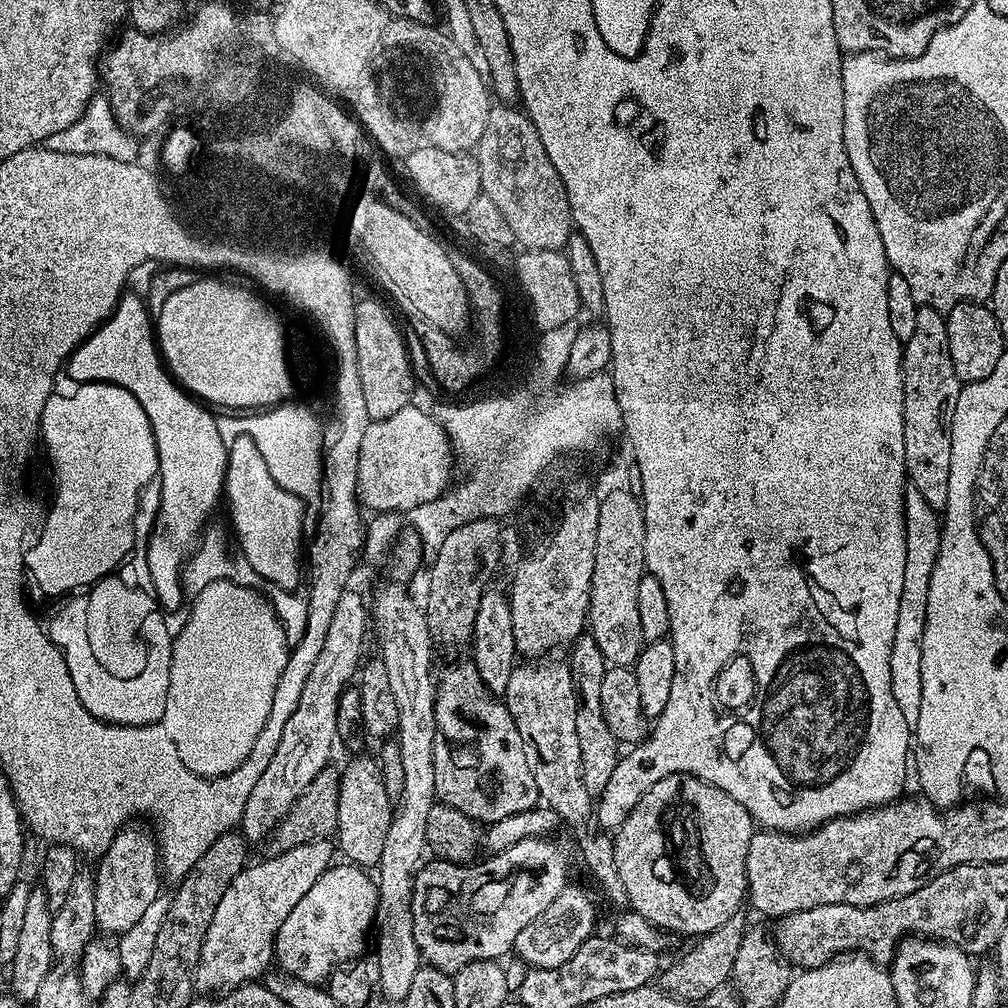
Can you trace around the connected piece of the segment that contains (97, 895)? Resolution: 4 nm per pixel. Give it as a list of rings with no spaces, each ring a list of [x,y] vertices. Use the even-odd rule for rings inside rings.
[[[125,826],[114,838],[103,856],[99,857],[94,883],[95,925],[101,933],[121,934],[130,930],[138,918],[150,907],[150,902],[161,895],[160,850],[155,835],[147,827]],[[148,831],[148,832],[147,832]]]

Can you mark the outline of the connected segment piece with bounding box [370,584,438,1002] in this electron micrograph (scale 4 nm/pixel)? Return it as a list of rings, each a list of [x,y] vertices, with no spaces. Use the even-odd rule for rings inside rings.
[[[380,584],[376,588],[376,593],[370,596],[370,620],[374,625],[374,636],[380,639],[380,652],[378,652],[379,659],[384,661],[386,666],[386,678],[390,678],[390,690],[394,690],[394,698],[398,706],[398,718],[396,719],[396,726],[398,729],[398,743],[402,750],[402,767],[404,769],[404,785],[402,786],[402,794],[400,795],[398,803],[395,805],[392,821],[390,822],[390,831],[386,833],[386,843],[382,846],[382,858],[378,865],[378,903],[376,905],[376,918],[375,923],[378,925],[378,932],[380,928],[380,937],[376,940],[376,972],[380,975],[380,984],[378,980],[378,992],[383,999],[389,1002],[402,1002],[406,998],[407,991],[410,990],[411,979],[414,974],[422,966],[422,957],[418,946],[414,942],[414,928],[412,926],[412,882],[416,878],[418,869],[421,867],[422,861],[426,856],[426,818],[429,817],[430,808],[436,804],[438,797],[436,795],[436,787],[434,786],[434,734],[436,733],[436,719],[434,718],[434,710],[436,709],[436,691],[434,689],[434,672],[432,676],[432,648],[434,649],[434,641],[430,630],[428,629],[428,617],[425,609],[416,605],[416,600],[403,588],[400,584]]]

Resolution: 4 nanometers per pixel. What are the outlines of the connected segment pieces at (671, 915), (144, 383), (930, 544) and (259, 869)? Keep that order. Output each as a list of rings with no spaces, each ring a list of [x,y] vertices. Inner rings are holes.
[[[679,772],[654,782],[654,786],[650,786],[650,790],[646,790],[646,794],[642,794],[638,806],[634,806],[634,810],[630,810],[630,814],[620,823],[620,827],[615,829],[612,840],[614,862],[618,868],[619,877],[622,878],[623,885],[626,886],[631,911],[637,912],[639,916],[646,918],[655,927],[669,934],[681,932],[684,936],[699,938],[710,932],[716,932],[728,918],[741,911],[742,905],[745,903],[748,890],[746,854],[750,850],[750,838],[753,831],[754,821],[751,814],[741,804],[734,802],[734,798],[730,798],[730,794],[726,794],[726,790],[722,790],[710,782],[690,776],[687,772]]]
[[[136,294],[121,295],[114,311],[91,335],[96,339],[100,370],[106,370],[106,378],[92,376],[82,380],[118,380],[124,386],[130,386],[142,398],[142,402],[200,402],[198,394],[186,394],[186,390],[178,388],[178,372],[162,362],[154,324],[150,316],[148,320],[148,308],[143,302]]]
[[[909,487],[904,496],[904,525],[907,530],[906,578],[902,580],[902,606],[898,608],[898,630],[894,632],[890,656],[890,684],[894,702],[898,702],[909,726],[914,726],[918,722],[918,710],[922,710],[922,640],[942,531],[941,513],[932,508],[914,487]]]
[[[331,839],[311,840],[293,848],[284,848],[281,856],[272,856],[261,864],[249,863],[241,869],[227,886],[202,942],[194,979],[197,993],[230,993],[235,988],[259,981],[259,976],[268,967],[273,967],[278,930],[282,922],[286,922],[286,914],[298,906],[302,894],[306,894],[306,890],[310,890],[310,886],[314,886],[314,882],[318,882],[320,875],[333,863],[332,848],[334,852]]]

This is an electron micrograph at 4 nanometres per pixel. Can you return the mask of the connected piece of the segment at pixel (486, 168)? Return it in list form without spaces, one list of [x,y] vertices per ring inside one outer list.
[[[489,107],[486,130],[474,155],[480,164],[480,186],[483,195],[498,205],[498,210],[510,222],[510,230],[517,245],[528,250],[563,249],[574,231],[572,211],[566,186],[538,138],[532,120],[519,107]]]

